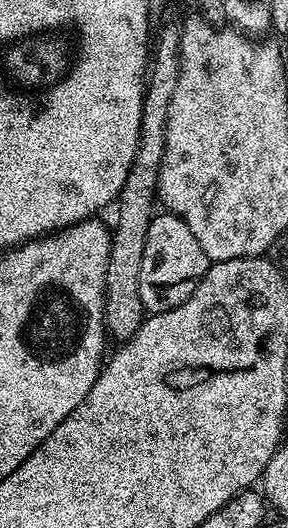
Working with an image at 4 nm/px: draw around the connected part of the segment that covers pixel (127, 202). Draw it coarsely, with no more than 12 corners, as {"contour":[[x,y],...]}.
{"contour":[[131,173],[116,198],[105,323],[131,339],[158,176]]}

